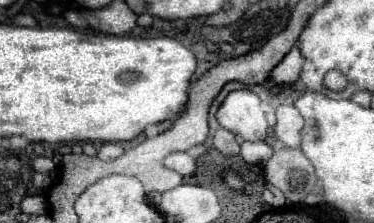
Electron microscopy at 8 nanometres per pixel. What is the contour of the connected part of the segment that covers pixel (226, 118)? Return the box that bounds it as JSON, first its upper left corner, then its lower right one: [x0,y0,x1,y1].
[217,90,269,142]

